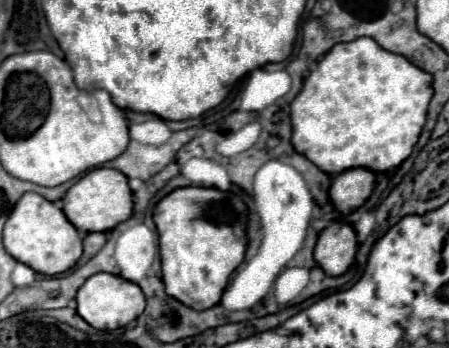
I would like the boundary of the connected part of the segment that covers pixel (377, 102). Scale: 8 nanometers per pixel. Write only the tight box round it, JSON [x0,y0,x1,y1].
[290,38,430,174]

